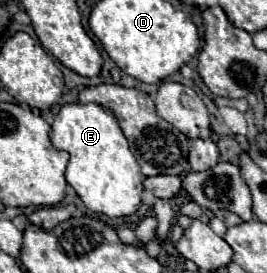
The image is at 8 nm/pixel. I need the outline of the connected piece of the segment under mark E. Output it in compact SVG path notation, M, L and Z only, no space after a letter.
M64 104L56 114L50 130L50 142L70 154L66 182L82 198L84 206L106 216L130 216L140 206L142 172L128 148L122 128L106 108L98 104Z

